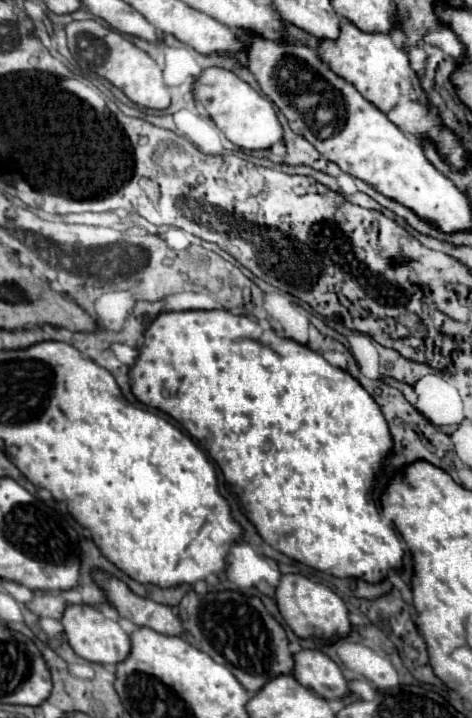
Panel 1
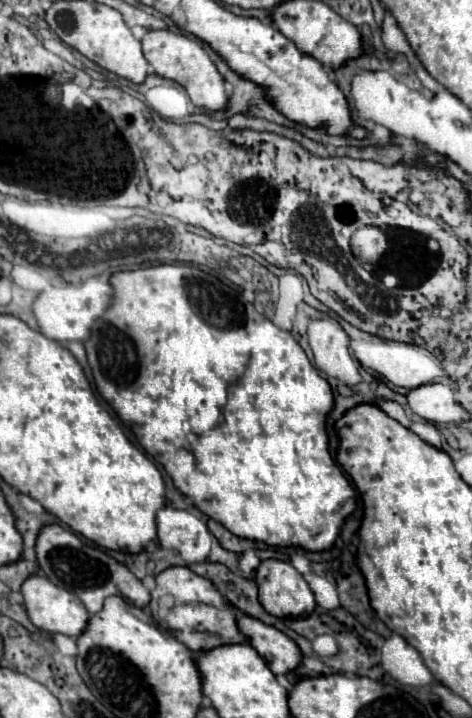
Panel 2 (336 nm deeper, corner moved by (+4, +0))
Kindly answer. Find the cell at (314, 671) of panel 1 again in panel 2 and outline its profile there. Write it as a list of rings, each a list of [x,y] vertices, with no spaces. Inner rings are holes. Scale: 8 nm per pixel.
[[[244,614],[238,618],[238,630],[248,638],[250,646],[264,658],[274,674],[286,674],[302,662],[298,646],[274,626]]]

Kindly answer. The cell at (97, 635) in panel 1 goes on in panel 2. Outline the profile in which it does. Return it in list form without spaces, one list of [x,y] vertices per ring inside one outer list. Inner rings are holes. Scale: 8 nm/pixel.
[[[32,574],[24,580],[20,594],[24,598],[24,608],[28,612],[28,618],[32,620],[32,624],[36,628],[46,630],[48,634],[66,634],[66,636],[80,636],[82,630],[88,624],[88,612],[86,608],[82,608],[82,602],[78,600],[78,596],[74,596],[72,592],[58,588],[56,584],[52,584],[48,578]]]

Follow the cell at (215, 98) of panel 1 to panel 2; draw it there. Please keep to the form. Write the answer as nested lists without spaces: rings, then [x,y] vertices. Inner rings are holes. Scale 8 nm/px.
[[[146,30],[142,36],[142,52],[148,64],[152,64],[154,72],[182,84],[190,96],[190,100],[204,110],[220,110],[228,106],[228,96],[224,90],[224,82],[216,66],[212,64],[210,56],[202,48],[202,44],[196,38],[190,38],[186,34],[174,34],[170,30]]]

